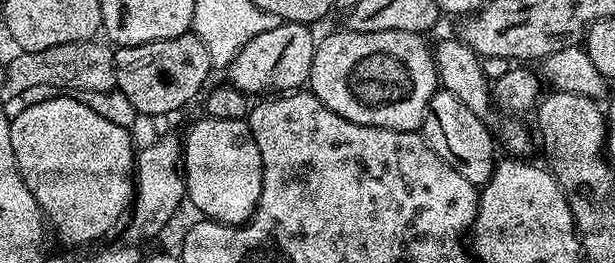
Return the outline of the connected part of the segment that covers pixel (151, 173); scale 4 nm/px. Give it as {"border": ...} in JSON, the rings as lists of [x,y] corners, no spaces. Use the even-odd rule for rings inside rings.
{"border":[[[168,132],[161,133],[160,138],[150,148],[139,151],[136,155],[136,169],[134,171],[134,201],[130,207],[130,219],[132,218],[132,230],[140,238],[152,238],[155,234],[160,234],[164,230],[164,225],[175,216],[180,210],[180,205],[185,205],[186,191],[184,188],[184,171],[182,169],[182,142],[179,137],[175,138],[174,135]]]}

